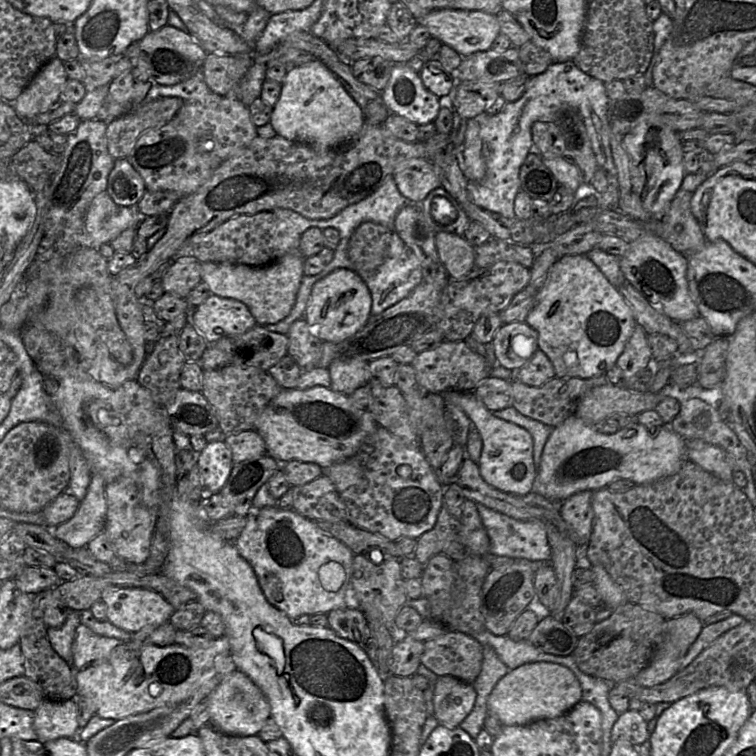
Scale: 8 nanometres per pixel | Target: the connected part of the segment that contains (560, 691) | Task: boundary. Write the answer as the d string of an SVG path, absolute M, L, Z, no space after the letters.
M532 662L509 670L497 682L488 697L487 708L488 713L497 717L503 726L513 726L559 717L580 701L582 688L569 668L549 662Z

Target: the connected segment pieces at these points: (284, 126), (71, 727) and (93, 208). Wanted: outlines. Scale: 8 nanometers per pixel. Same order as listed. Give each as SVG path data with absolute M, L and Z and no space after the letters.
M319 60L289 68L270 121L278 135L307 144L317 152L324 152L351 141L365 124L361 107L340 80Z
M45 698L34 710L33 727L38 741L46 743L58 738L72 738L82 729L78 725L75 700Z
M107 191L101 192L93 199L85 216L87 243L99 248L125 230L137 227L141 221L142 215L136 206L117 205Z

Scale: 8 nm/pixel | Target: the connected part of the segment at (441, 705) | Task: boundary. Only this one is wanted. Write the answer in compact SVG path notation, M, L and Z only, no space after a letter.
M440 676L434 689L434 717L440 725L459 727L472 711L476 696L471 684L453 676Z

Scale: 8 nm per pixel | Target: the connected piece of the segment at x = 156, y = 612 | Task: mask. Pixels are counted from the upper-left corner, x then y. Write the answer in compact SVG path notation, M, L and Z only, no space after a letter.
M108 587L101 600L107 607L107 620L133 634L162 625L175 611L161 594L146 588Z

